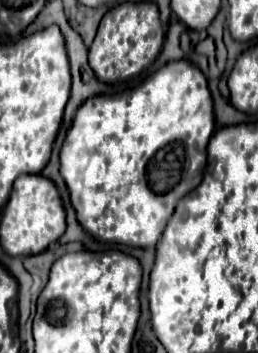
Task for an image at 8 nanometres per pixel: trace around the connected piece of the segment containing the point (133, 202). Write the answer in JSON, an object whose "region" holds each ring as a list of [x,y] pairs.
{"region":[[[171,61],[139,87],[119,95],[87,99],[73,119],[61,147],[61,175],[69,187],[71,203],[81,227],[99,241],[129,247],[155,247],[181,197],[203,179],[207,143],[215,131],[213,99],[201,69],[189,61]]]}

